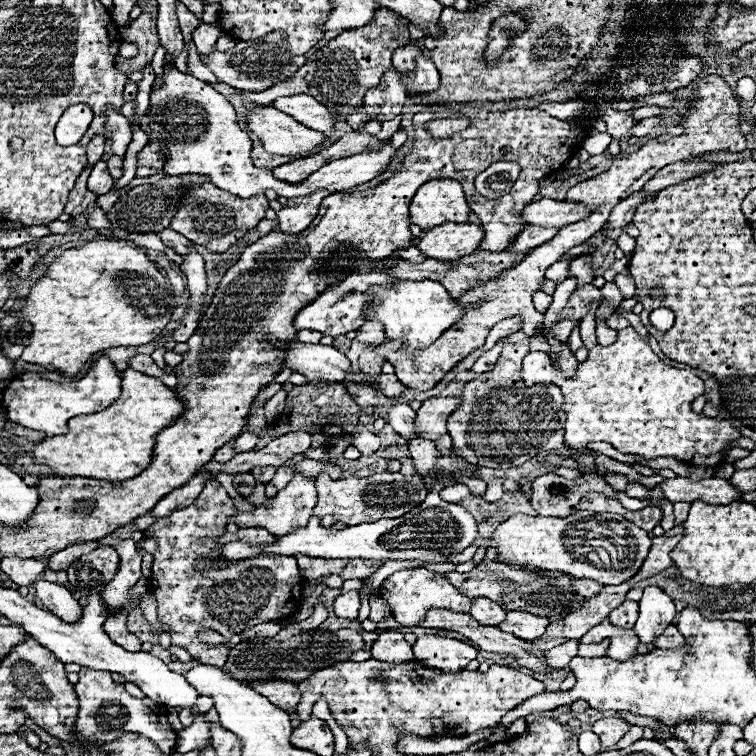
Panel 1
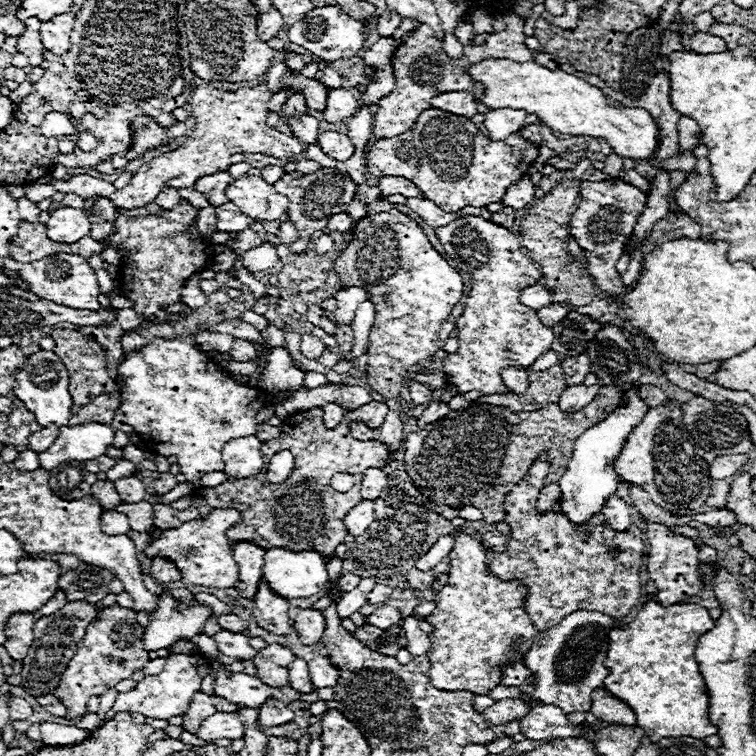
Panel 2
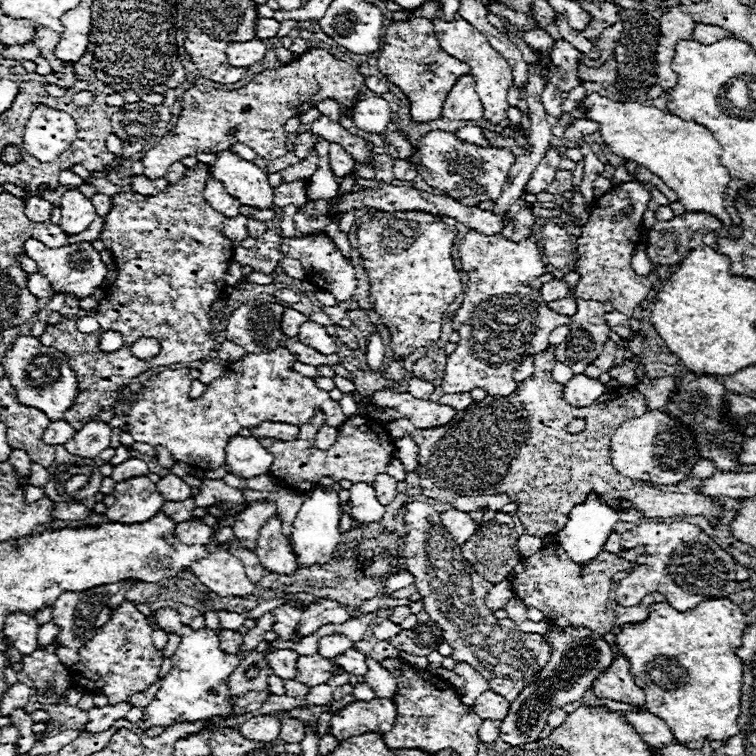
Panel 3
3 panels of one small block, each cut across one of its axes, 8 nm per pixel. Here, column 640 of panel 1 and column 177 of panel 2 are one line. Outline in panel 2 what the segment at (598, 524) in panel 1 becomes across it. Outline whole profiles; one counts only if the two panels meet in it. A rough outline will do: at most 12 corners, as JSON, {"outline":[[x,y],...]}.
{"outline":[[238,510],[160,530],[146,554],[174,558],[182,582],[234,588],[226,530]]}

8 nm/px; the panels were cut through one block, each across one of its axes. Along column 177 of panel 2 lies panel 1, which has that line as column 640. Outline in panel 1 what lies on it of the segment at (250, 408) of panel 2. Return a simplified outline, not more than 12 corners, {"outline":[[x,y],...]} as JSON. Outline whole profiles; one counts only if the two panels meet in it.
{"outline":[[634,328],[572,378],[544,352],[526,386],[564,394],[566,444],[716,466],[740,432]]}

